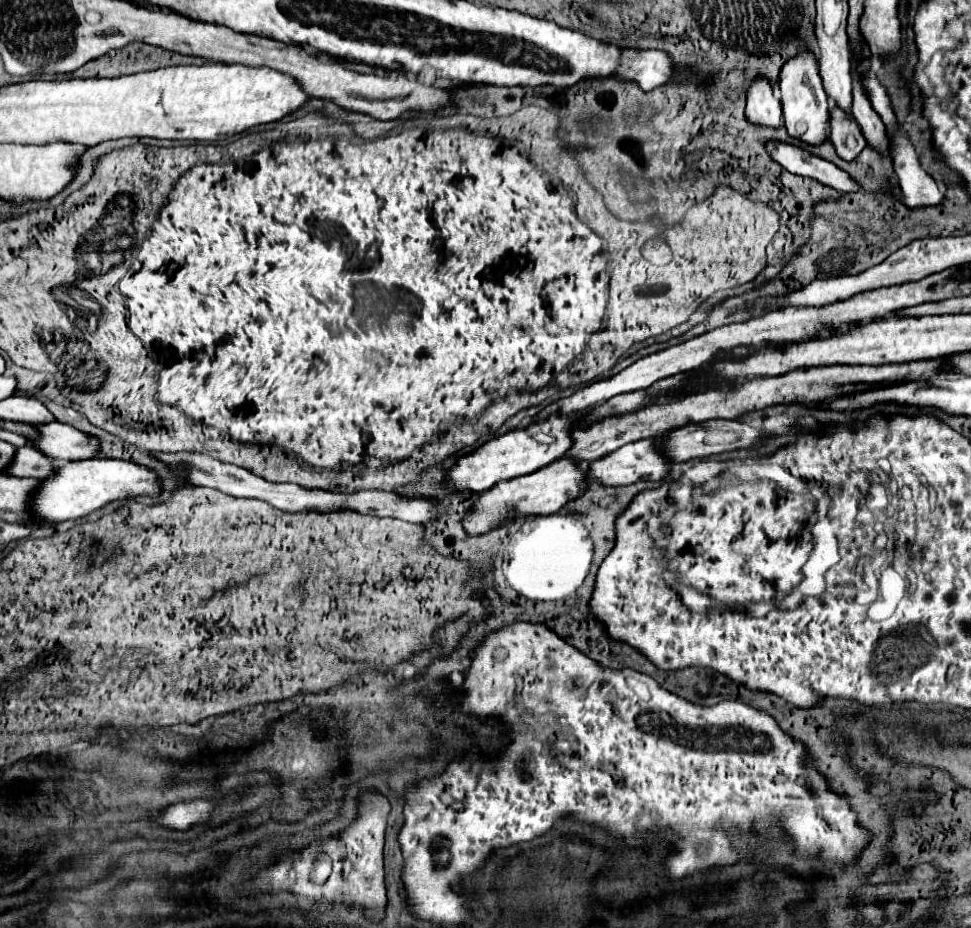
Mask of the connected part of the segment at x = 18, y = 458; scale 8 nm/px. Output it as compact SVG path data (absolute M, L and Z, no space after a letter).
M32 445L18 447L12 463L4 469L6 475L32 477L32 479L46 479L46 475L50 475L52 471L54 471L54 461L36 451Z

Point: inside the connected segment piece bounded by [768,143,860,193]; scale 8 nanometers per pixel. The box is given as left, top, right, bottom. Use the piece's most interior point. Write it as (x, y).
(796, 160)

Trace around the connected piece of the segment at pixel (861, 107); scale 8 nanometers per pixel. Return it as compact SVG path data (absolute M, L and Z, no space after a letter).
M852 61L852 79L854 79L854 105L852 105L852 115L862 129L862 135L866 139L866 145L874 151L878 151L882 157L888 153L888 139L886 139L886 127L878 113L872 109L862 83L860 75L856 73L856 61Z

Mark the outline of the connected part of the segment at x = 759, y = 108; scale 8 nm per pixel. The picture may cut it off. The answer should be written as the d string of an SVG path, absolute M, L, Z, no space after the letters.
M764 77L754 79L748 89L746 121L750 125L772 129L778 129L782 123L782 105L774 95L774 87Z

